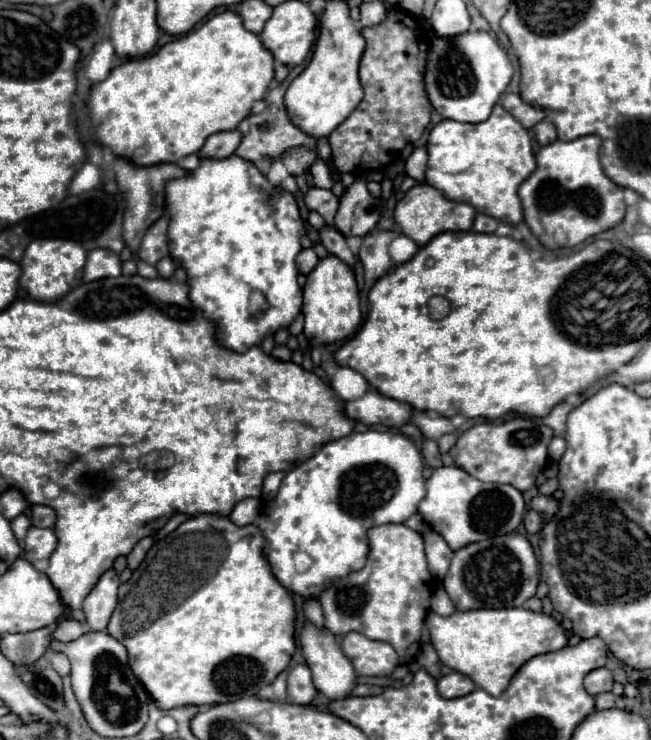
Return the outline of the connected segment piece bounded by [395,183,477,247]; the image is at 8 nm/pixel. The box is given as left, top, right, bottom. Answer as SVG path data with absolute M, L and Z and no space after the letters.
M419 183L411 187L405 197L395 207L395 221L399 223L403 235L411 237L417 245L427 245L435 235L443 231L469 231L473 227L477 211L469 203L457 203L443 197L441 191L427 183Z

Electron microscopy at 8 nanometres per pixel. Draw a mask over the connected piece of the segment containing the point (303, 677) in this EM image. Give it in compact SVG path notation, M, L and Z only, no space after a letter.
M295 665L289 671L287 695L289 695L291 703L295 703L295 705L309 705L315 699L317 689L311 681L311 671L307 665Z

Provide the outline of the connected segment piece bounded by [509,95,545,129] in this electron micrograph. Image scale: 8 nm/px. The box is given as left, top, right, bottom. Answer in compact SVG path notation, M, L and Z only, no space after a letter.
M509 95L509 113L517 117L525 129L531 129L545 117L545 113L539 107L525 103L519 95Z

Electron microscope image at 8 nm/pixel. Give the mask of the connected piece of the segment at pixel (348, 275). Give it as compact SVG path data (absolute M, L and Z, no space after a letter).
M329 255L317 263L313 273L307 275L307 283L303 287L303 317L305 317L305 337L311 347L335 343L353 335L361 323L359 295L353 269L345 265L341 259Z

